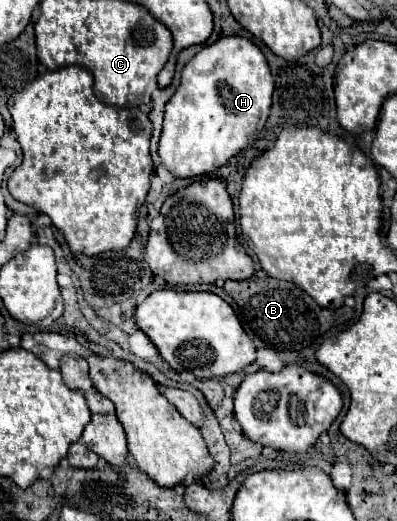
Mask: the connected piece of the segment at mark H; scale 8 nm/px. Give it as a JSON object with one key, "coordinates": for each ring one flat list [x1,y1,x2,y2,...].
{"coordinates":[[224,36,204,46,182,70,182,82,166,104,160,160,178,178,196,178,224,166,262,130,272,102,274,78,266,56,248,38]]}

